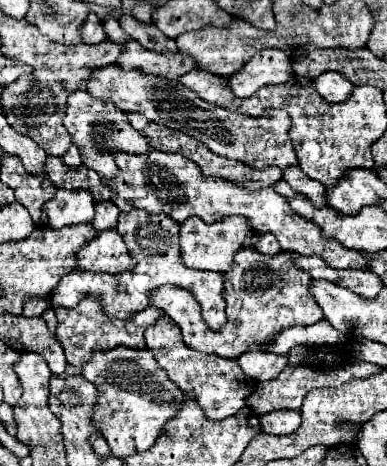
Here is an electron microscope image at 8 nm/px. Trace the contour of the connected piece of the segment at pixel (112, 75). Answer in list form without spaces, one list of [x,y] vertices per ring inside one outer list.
[[[106,65],[90,73],[88,93],[100,99],[110,99],[118,109],[128,113],[140,113],[154,123],[162,123],[170,129],[180,129],[186,135],[200,139],[216,155],[238,159],[256,169],[268,165],[278,165],[280,169],[296,165],[296,153],[288,137],[290,117],[284,109],[268,109],[260,117],[246,117],[244,113],[222,109],[202,101],[192,89],[186,89],[180,81],[166,81],[164,77],[154,77],[152,73],[138,73],[136,69],[118,69],[118,65]]]

